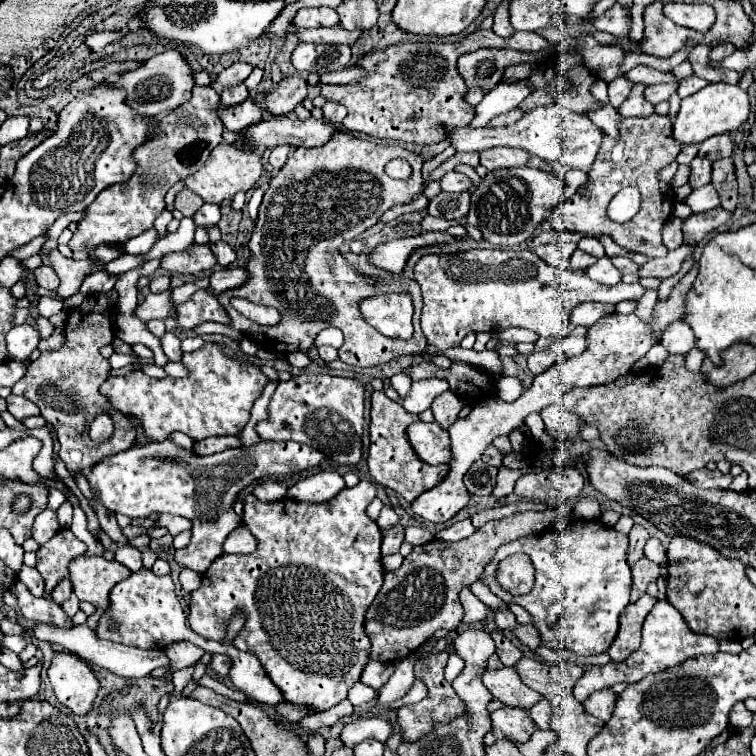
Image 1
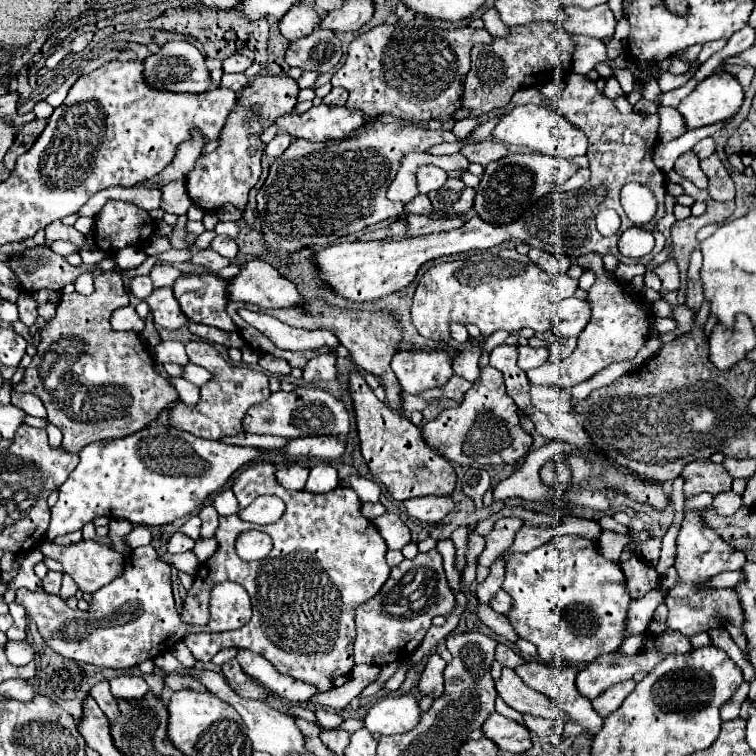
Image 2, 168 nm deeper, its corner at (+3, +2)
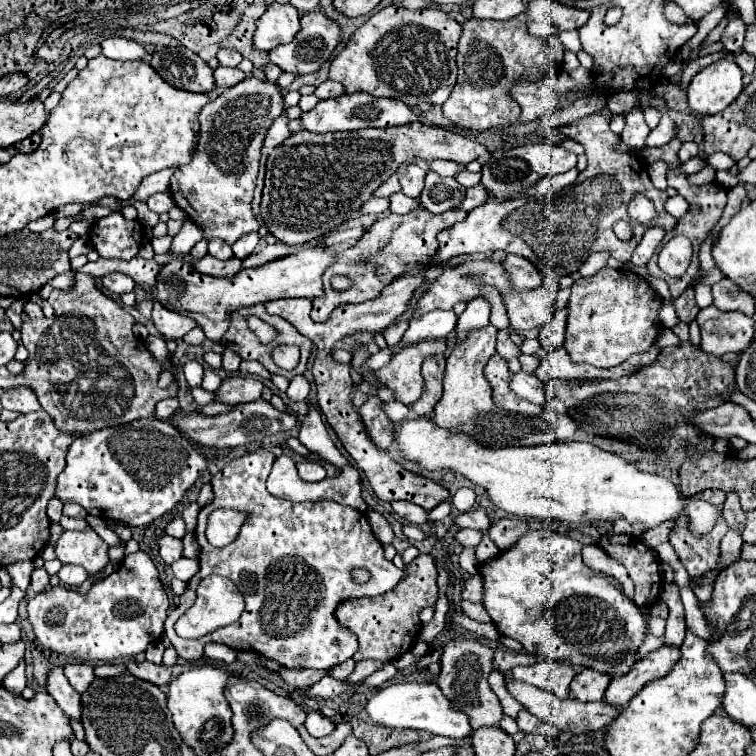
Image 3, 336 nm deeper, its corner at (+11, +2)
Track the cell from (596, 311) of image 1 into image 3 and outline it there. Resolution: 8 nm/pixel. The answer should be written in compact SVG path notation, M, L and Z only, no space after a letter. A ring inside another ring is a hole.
M562 307L554 313L552 321L540 331L540 343L542 351L548 353L564 343L564 331L566 331L566 321L568 321L568 307Z

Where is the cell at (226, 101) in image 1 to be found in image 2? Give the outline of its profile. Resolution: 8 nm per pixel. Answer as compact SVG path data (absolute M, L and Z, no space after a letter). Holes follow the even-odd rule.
M224 73L224 77L222 77L222 87L228 87L232 91L240 91L246 85L248 85L248 77L244 73L234 73L234 75Z

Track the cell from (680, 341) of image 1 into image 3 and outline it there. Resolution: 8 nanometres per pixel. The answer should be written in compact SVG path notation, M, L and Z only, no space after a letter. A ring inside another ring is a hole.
M728 279L714 283L712 295L714 295L714 305L722 311L740 311L740 313L746 313L748 317L754 315L754 297L744 293Z

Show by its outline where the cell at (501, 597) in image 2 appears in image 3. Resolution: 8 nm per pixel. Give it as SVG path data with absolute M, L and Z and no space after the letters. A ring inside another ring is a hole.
M476 573L472 575L462 591L462 599L468 599L472 603L482 603L484 601L484 585L482 585L482 577Z

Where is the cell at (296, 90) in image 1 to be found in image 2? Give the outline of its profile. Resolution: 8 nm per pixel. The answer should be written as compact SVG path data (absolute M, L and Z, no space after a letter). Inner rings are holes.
M254 77L246 89L240 93L236 107L230 111L222 131L220 131L220 145L208 153L196 159L194 171L186 175L186 191L196 207L202 211L218 211L226 203L232 203L240 211L246 209L248 193L258 183L262 175L262 151L264 143L260 141L260 135L266 127L270 127L278 117L290 113L296 105L298 97L298 83L290 77Z

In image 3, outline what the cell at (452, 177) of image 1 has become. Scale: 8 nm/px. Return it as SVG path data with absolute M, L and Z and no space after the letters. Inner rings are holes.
M408 165L404 175L400 177L400 185L402 185L402 193L408 197L420 197L422 189L424 189L424 179L426 179L426 169L420 165Z

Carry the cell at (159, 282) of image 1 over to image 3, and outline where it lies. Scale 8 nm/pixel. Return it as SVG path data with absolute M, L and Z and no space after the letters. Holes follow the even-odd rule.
M110 273L110 275L102 277L102 285L104 285L108 291L116 293L116 295L130 293L130 291L134 291L134 287L136 287L134 279L128 277L128 275L124 275L124 273Z

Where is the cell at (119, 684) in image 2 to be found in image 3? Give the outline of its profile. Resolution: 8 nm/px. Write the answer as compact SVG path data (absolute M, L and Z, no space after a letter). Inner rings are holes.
M104 663L104 665L94 667L96 677L118 677L118 675L124 675L124 673L126 673L126 667L120 665L120 663Z

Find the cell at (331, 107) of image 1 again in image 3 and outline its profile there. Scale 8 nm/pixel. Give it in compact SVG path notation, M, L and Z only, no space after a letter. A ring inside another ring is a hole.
M324 81L324 83L320 83L318 87L316 87L316 91L314 91L314 95L318 97L318 99L332 99L332 97L338 97L338 95L342 95L344 93L344 85L340 85L340 83L336 83L336 81Z

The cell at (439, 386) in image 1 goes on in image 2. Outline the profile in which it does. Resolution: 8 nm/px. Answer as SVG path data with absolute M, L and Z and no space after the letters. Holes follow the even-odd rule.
M398 351L392 359L396 373L406 393L442 387L452 375L452 355L448 351Z

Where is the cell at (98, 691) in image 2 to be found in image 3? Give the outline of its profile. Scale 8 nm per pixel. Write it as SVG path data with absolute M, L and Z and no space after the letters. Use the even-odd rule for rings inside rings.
M68 663L64 667L64 675L78 693L84 693L84 691L88 691L88 687L94 679L94 669L86 663Z

